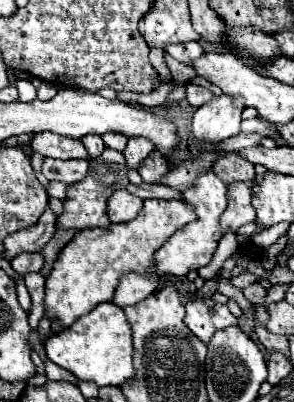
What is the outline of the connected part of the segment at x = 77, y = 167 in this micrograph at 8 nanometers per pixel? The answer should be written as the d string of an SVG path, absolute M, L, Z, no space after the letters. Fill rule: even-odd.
M44 159L42 163L42 175L48 181L60 181L66 185L82 181L86 177L86 171L88 171L86 159L68 159L68 161Z

